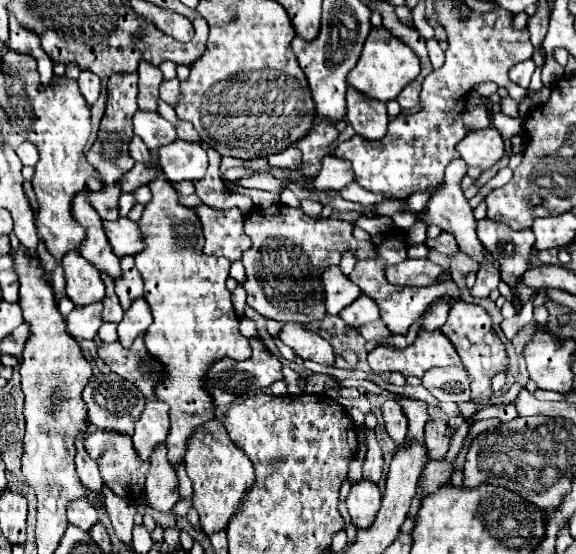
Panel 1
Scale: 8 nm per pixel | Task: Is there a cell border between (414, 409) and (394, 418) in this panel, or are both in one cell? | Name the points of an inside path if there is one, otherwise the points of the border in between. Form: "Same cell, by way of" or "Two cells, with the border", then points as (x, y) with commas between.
Two cells, with the border (397, 398), (399, 404), (401, 404), (401, 408), (404, 410), (406, 421), (408, 422), (408, 432), (406, 441)

